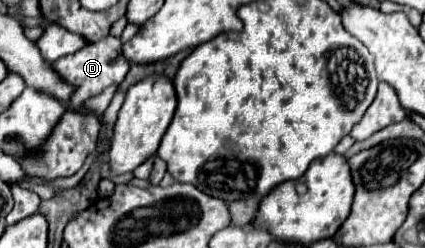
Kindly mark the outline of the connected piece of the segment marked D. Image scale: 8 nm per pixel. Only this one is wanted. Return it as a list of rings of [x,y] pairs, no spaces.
[[[110,35],[100,39],[100,41],[96,41],[96,43],[84,45],[80,51],[76,51],[72,55],[66,55],[66,57],[54,61],[52,67],[54,67],[54,71],[60,75],[60,79],[64,83],[70,83],[74,87],[74,91],[70,95],[70,103],[68,103],[74,109],[78,109],[86,99],[100,95],[106,87],[120,85],[122,79],[126,77],[128,69],[130,69],[126,59],[122,59],[122,43],[120,43],[120,39],[110,37]]]

